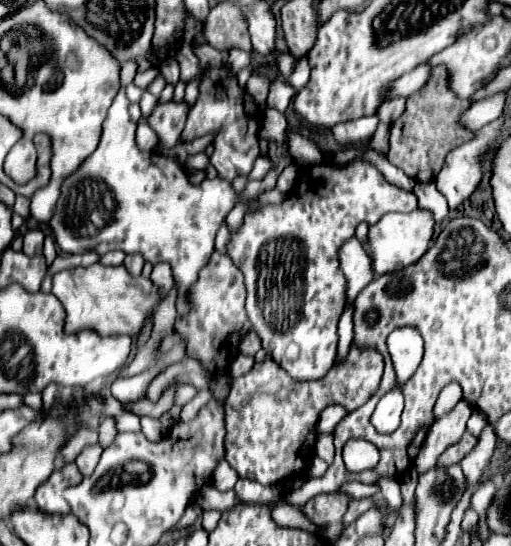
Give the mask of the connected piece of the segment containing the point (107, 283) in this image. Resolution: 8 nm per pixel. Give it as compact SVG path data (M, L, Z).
M101 263L89 267L65 269L53 275L51 293L61 301L65 309L65 333L75 333L81 329L93 329L101 335L125 333L137 335L151 313L159 303L159 289L145 277L131 277L127 269L107 267Z

